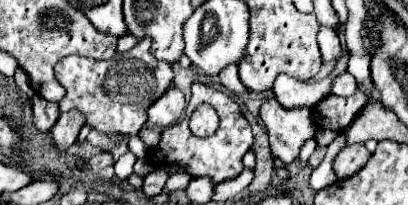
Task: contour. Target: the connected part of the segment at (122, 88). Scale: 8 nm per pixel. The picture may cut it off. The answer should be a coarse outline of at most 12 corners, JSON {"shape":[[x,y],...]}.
{"shape":[[143,37],[105,61],[65,57],[55,75],[103,135],[137,135],[173,69]]}

